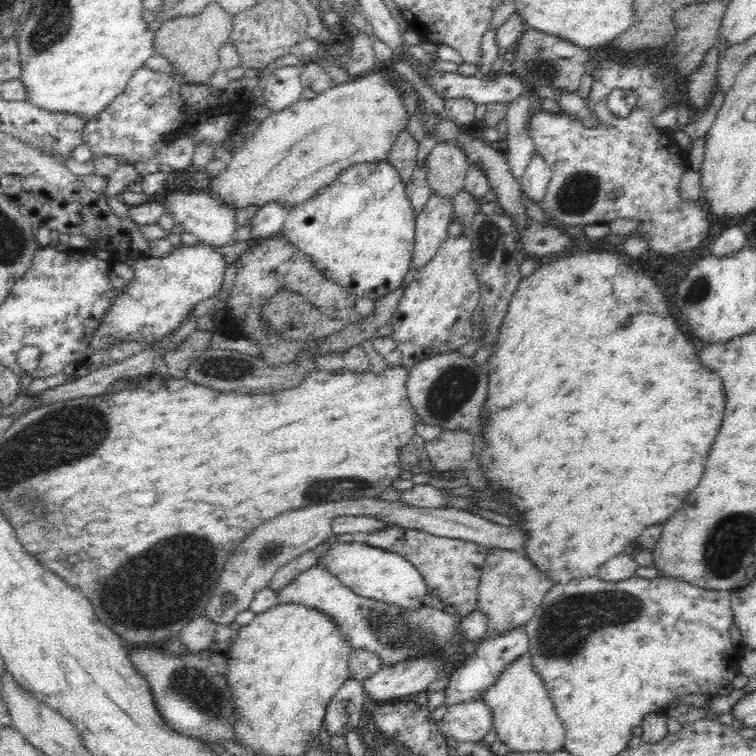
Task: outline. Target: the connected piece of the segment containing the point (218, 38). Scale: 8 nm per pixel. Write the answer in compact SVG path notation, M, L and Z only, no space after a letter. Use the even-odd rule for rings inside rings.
M209 2L204 8L195 15L178 15L171 19L166 19L160 24L160 28L155 32L155 54L160 54L172 63L172 78L179 80L180 75L184 75L182 83L204 83L208 84L212 73L221 66L219 63L220 48L230 40L232 30L234 29L234 15L217 2Z

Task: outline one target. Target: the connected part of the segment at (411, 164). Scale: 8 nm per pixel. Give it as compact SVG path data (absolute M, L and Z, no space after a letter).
M406 129L398 134L387 160L396 167L404 185L413 178L414 169L417 167L416 156L418 156L418 143Z

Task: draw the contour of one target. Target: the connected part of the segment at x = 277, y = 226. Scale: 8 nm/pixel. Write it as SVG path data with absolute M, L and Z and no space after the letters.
M278 201L267 202L261 206L251 220L251 236L249 244L259 243L262 239L281 232L284 220L291 211L290 207Z

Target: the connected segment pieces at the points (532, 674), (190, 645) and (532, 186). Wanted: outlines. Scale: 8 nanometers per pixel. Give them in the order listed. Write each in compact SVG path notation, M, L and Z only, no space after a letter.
M528 651L507 664L496 682L482 694L482 698L490 707L496 740L508 745L508 752L551 753L564 746L564 723L560 721L554 703L548 697L544 680L532 667L532 658Z
M204 615L196 616L178 634L180 642L186 653L196 654L209 650L214 641L214 630L217 624Z
M534 153L528 161L525 171L524 176L517 182L528 198L539 203L546 194L548 182L551 180L552 169L550 169L550 163L544 162L542 157Z

